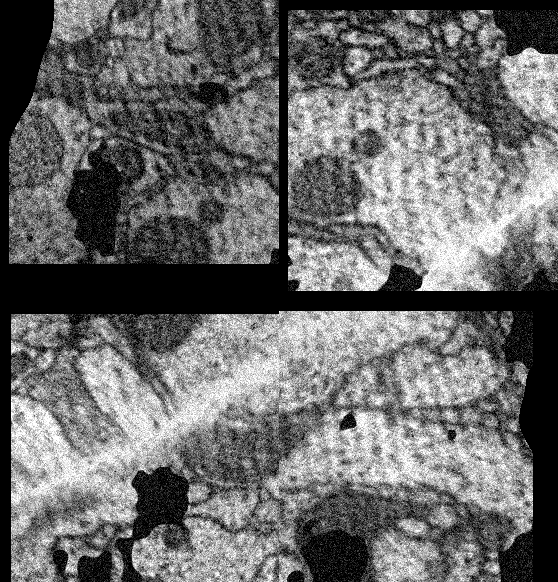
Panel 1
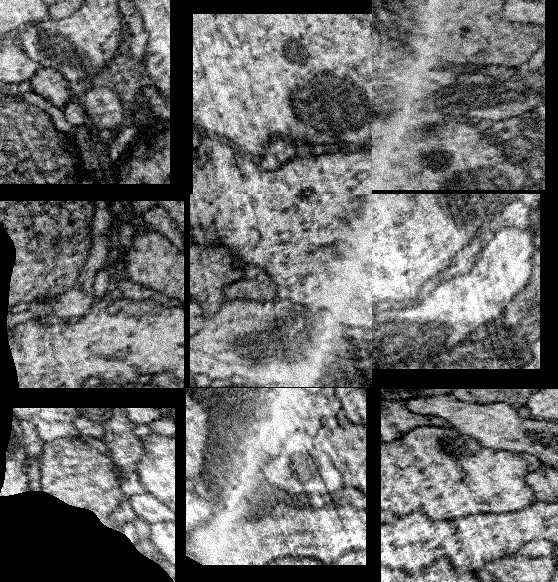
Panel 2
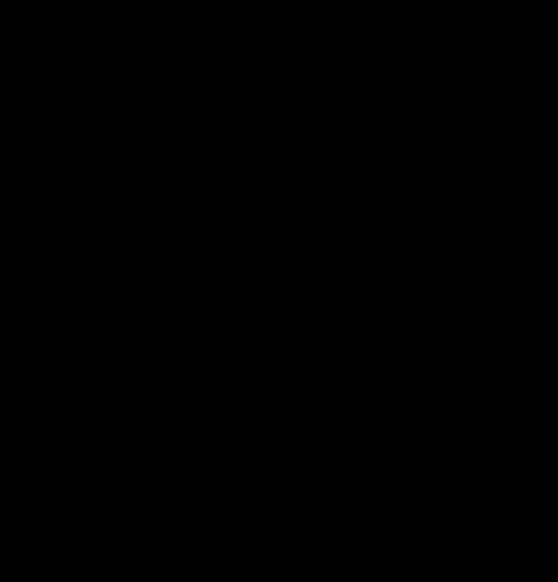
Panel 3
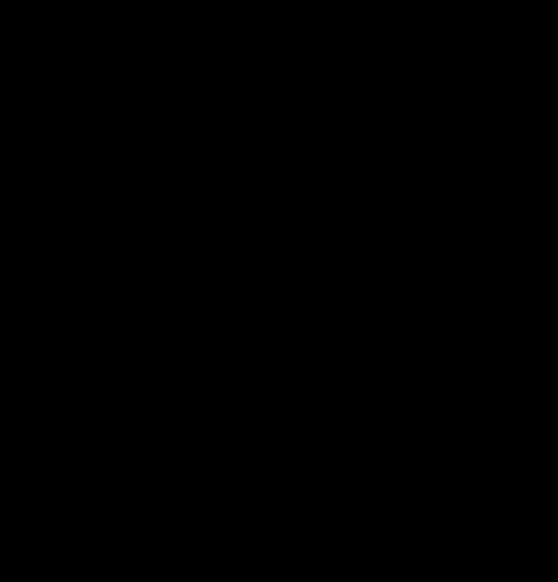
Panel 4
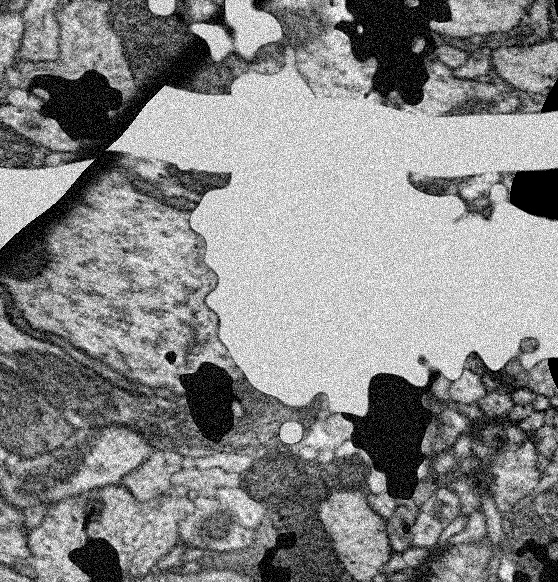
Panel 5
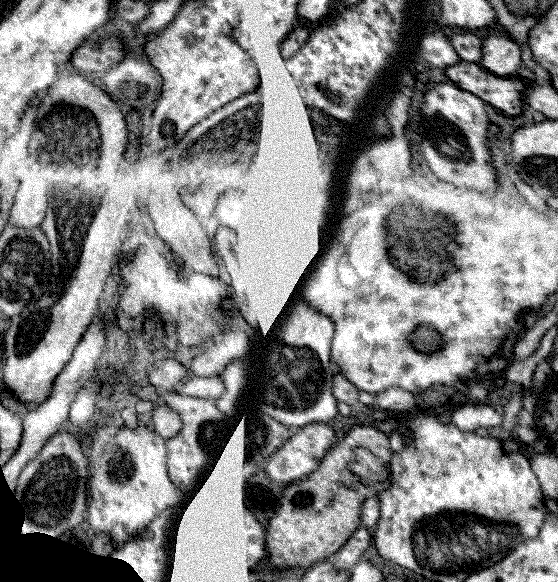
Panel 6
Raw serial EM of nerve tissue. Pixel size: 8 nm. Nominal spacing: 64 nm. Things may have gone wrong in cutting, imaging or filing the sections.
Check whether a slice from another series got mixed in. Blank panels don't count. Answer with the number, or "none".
6

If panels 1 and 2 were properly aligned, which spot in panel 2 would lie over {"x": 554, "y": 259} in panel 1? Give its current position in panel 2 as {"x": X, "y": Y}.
{"x": 94, "y": 112}

